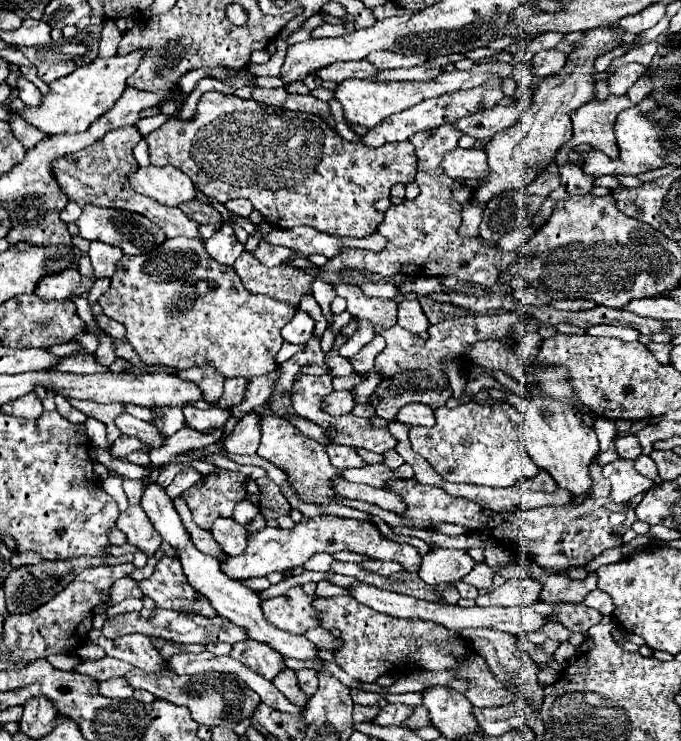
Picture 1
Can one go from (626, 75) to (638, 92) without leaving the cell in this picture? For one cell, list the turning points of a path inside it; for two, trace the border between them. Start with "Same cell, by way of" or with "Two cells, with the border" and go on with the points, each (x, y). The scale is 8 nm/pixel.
Two cells, with the border (626, 95), (629, 88), (632, 88), (633, 84), (636, 84), (637, 80), (640, 80), (644, 73), (649, 72)

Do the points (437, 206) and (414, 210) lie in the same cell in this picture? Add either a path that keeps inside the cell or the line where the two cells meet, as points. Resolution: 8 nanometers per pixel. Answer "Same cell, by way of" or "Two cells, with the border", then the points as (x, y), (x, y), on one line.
Same cell, by way of (428, 209)

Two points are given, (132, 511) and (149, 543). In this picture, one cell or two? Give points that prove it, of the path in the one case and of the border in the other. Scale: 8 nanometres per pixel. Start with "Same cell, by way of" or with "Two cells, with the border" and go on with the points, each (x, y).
Same cell, by way of (140, 538), (148, 544)

